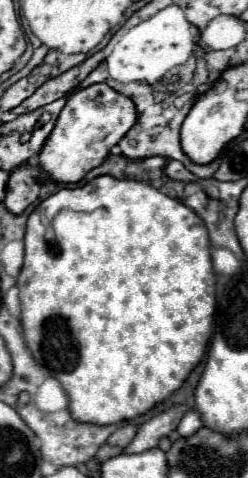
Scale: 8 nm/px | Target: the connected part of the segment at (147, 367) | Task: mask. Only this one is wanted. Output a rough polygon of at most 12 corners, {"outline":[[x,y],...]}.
{"outline":[[101,175],[29,215],[23,337],[75,421],[171,397],[205,223]]}

